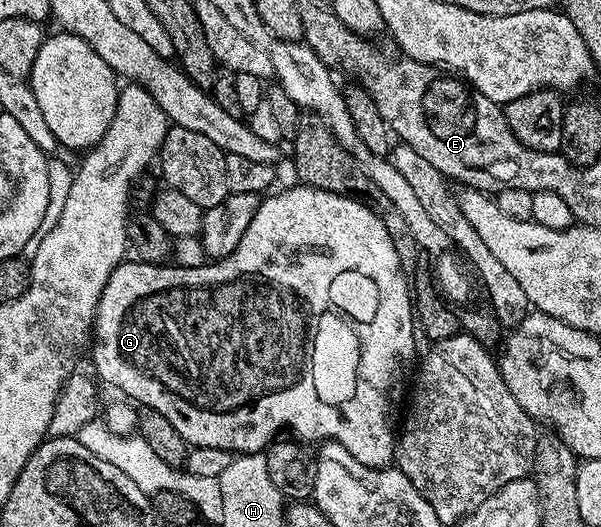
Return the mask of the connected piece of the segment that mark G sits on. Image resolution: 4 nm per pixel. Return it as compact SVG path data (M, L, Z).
M300 184L290 190L284 191L281 195L266 197L264 201L258 205L255 213L253 213L251 224L247 224L247 232L243 232L243 240L239 240L235 252L231 252L226 258L206 261L205 265L201 267L181 267L176 264L154 264L140 260L126 260L117 266L111 276L111 280L107 280L107 288L103 288L103 296L97 305L97 318L93 321L91 354L93 350L93 366L97 369L95 374L102 383L105 381L109 386L118 386L118 388L126 394L122 394L126 399L132 400L134 403L142 402L140 405L144 407L144 409L154 410L163 416L167 416L167 420L171 420L171 425L175 427L175 432L179 432L179 436L183 436L183 440L189 443L190 447L206 446L207 448L223 448L230 452L236 452L238 455L256 454L264 451L266 447L281 434L279 432L284 426L290 426L290 428L298 434L293 433L298 439L306 440L305 438L317 438L316 440L332 440L343 444L343 448L347 448L347 452L351 452L351 456L355 456L355 460L359 460L359 464L385 468L394 461L397 452L397 439L399 437L397 409L399 409L400 406L402 409L403 406L403 399L401 398L401 374L408 372L409 358L419 358L416 352L416 340L419 334L415 329L415 307L413 300L405 296L405 288L408 285L409 279L406 278L404 272L401 271L399 254L395 250L395 244L392 238L389 236L389 229L386 228L383 224L383 220L371 207L365 205L363 202L358 202L355 198L344 198L335 192L327 192L326 190L315 188L314 186Z

